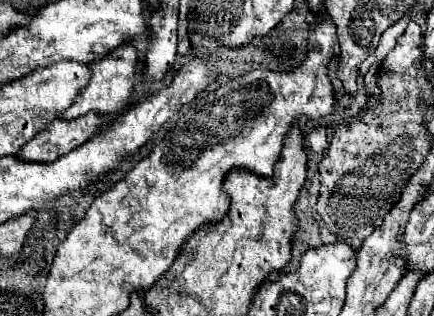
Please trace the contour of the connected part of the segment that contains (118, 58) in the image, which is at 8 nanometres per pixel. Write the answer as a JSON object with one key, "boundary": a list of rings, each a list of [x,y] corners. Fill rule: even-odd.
{"boundary":[[[123,44],[121,48],[113,50],[103,60],[93,64],[93,68],[97,68],[97,72],[93,72],[93,80],[89,80],[89,88],[85,88],[85,92],[81,92],[81,96],[77,96],[77,100],[73,102],[73,108],[69,108],[69,112],[65,112],[63,118],[73,120],[73,118],[79,118],[91,110],[105,112],[105,114],[121,112],[133,96],[133,82],[135,82],[135,74],[137,74],[137,64],[139,64],[139,54],[137,54],[137,48],[131,44]]]}

